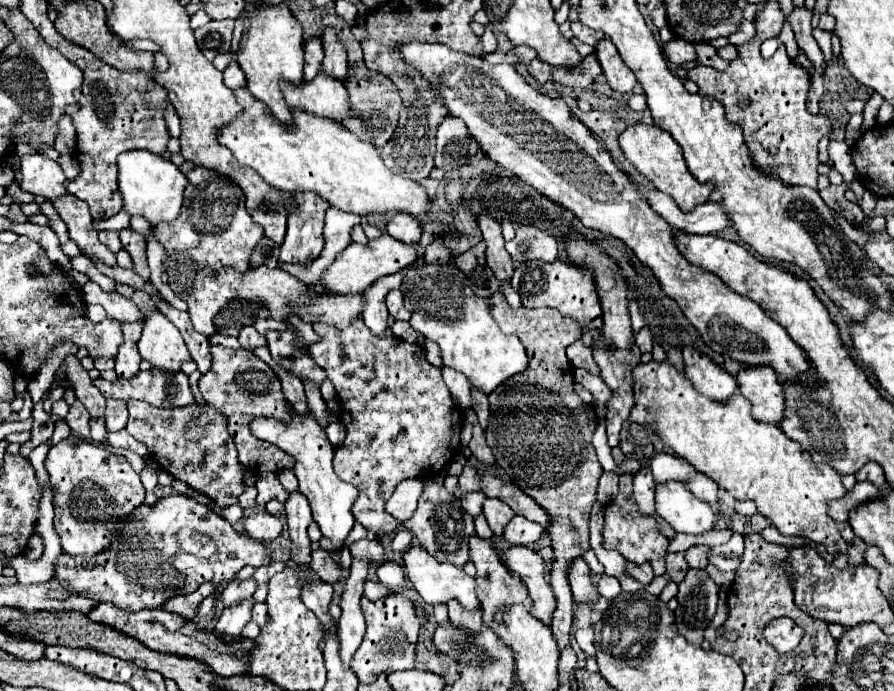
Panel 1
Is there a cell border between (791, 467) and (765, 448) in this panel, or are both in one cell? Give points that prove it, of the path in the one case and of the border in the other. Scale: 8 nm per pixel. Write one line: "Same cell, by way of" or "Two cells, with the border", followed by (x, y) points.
Same cell, by way of (779, 453)

